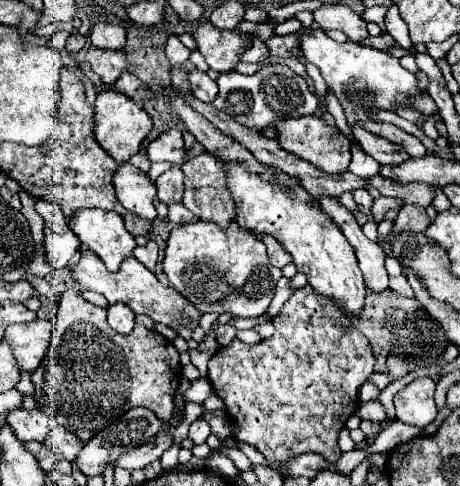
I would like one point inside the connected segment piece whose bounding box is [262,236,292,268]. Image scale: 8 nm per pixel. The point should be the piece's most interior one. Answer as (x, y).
(279, 258)

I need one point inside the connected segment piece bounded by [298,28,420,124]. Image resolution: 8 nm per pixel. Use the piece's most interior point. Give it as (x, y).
(364, 79)

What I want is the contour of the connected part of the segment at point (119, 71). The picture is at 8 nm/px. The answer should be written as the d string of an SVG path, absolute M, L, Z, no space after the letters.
M88 48L86 60L90 62L92 70L100 76L104 86L112 86L126 70L126 56L120 50L108 50L108 48Z

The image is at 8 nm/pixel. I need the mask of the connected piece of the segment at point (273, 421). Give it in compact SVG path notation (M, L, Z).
M304 286L304 288L300 288L298 292L294 292L288 300L286 300L286 304L282 306L282 310L280 310L280 314L272 320L272 324L274 324L274 328L276 328L276 332L270 336L270 338L266 338L266 340L262 340L262 342L258 342L258 344L244 344L244 342L240 342L240 340L232 340L226 348L218 348L216 350L216 354L210 358L210 362L208 362L208 380L210 380L210 384L212 384L212 388L214 388L214 392L224 400L224 404L226 404L226 408L228 408L228 416L232 418L232 424L236 424L238 428L240 428L240 432L236 434L236 438L240 440L240 442L246 442L246 444L252 444L256 450L260 450L262 454L264 454L264 458L270 462L270 464L284 464L284 462L288 462L290 458L294 458L294 456L298 456L298 454L304 454L304 452L316 452L316 454L322 454L326 460L330 460L330 462L338 462L338 458L340 458L340 448L338 448L338 432L344 428L344 424L346 424L346 420L356 412L356 408L358 408L358 388L364 384L364 380L374 372L374 352L372 352L372 348L370 348L370 344L368 344L368 338L362 334L362 332L358 332L352 324L350 324L350 320L328 300L328 298L324 298L324 296L318 296L310 286Z

